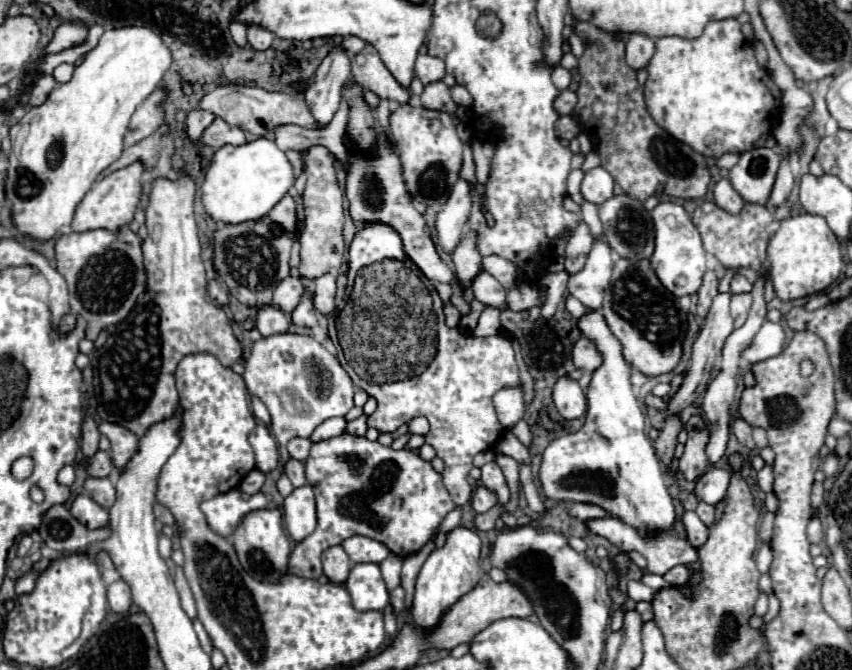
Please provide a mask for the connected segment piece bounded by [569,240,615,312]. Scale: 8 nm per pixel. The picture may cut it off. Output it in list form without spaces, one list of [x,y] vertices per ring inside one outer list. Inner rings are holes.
[[[595,240],[585,268],[569,278],[569,294],[575,296],[585,308],[595,312],[601,310],[603,294],[609,288],[613,266],[615,260],[607,242]]]

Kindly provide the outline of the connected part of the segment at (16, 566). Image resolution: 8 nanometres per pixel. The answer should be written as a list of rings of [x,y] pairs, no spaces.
[[[31,532],[17,538],[13,548],[9,550],[7,576],[11,580],[19,580],[21,576],[29,574],[33,564],[41,560],[41,546],[43,546],[43,538],[39,536],[39,532]]]

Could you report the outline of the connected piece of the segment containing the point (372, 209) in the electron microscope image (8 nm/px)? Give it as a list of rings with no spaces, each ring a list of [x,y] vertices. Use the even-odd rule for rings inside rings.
[[[377,132],[375,148],[363,154],[351,140],[349,134],[343,136],[343,144],[349,148],[347,158],[347,180],[345,180],[345,194],[349,200],[349,214],[353,218],[355,226],[367,226],[367,224],[387,224],[391,226],[403,242],[405,254],[419,266],[419,270],[431,280],[431,282],[447,282],[453,288],[457,288],[455,274],[441,262],[435,244],[431,240],[431,230],[425,224],[425,218],[415,210],[413,198],[407,192],[405,180],[403,180],[403,166],[399,160],[399,154],[395,150],[395,144],[387,132]]]

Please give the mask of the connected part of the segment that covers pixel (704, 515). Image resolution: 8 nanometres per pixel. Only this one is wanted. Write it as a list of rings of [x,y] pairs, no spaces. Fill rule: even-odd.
[[[699,502],[699,504],[697,504],[697,508],[695,508],[695,512],[699,514],[699,518],[701,518],[707,526],[711,526],[711,524],[713,524],[713,520],[715,520],[715,506],[713,506],[713,504]]]

